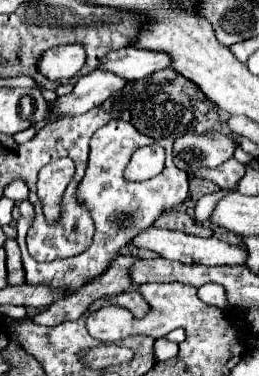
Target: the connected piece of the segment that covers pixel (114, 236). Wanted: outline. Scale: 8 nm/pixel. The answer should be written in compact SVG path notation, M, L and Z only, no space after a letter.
M111 120L109 124L105 124L103 128L99 128L93 134L89 146L89 164L87 164L85 176L77 188L77 202L81 202L89 210L89 214L95 222L95 236L93 236L93 244L85 252L81 252L73 258L47 262L47 264L33 260L25 246L25 234L35 218L35 208L29 200L23 200L19 204L21 216L17 220L17 232L19 232L17 242L21 246L25 280L29 284L49 282L51 286L65 288L65 290L81 288L83 284L101 276L109 268L111 260L119 254L119 248L127 246L129 238L133 238L133 234L137 234L137 230L149 228L163 210L169 210L187 198L189 176L183 170L177 170L177 166L173 166L173 138L159 140L159 144L165 148L166 153L165 168L161 174L157 174L149 180L141 180L141 182L131 182L125 178L125 168L127 168L133 150L137 150L139 146L151 144L151 142L153 140L139 134L135 130L135 126L129 126L129 122L119 122L119 120Z

